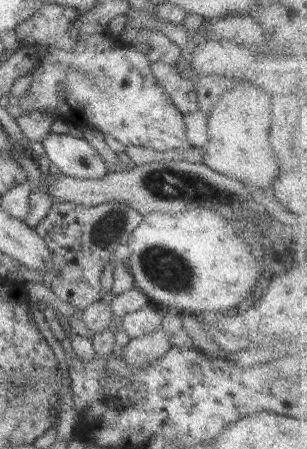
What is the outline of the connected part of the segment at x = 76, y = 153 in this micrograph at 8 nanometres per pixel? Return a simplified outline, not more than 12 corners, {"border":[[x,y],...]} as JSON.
{"border":[[50,132],[41,143],[65,176],[96,179],[104,160],[83,137]]}

